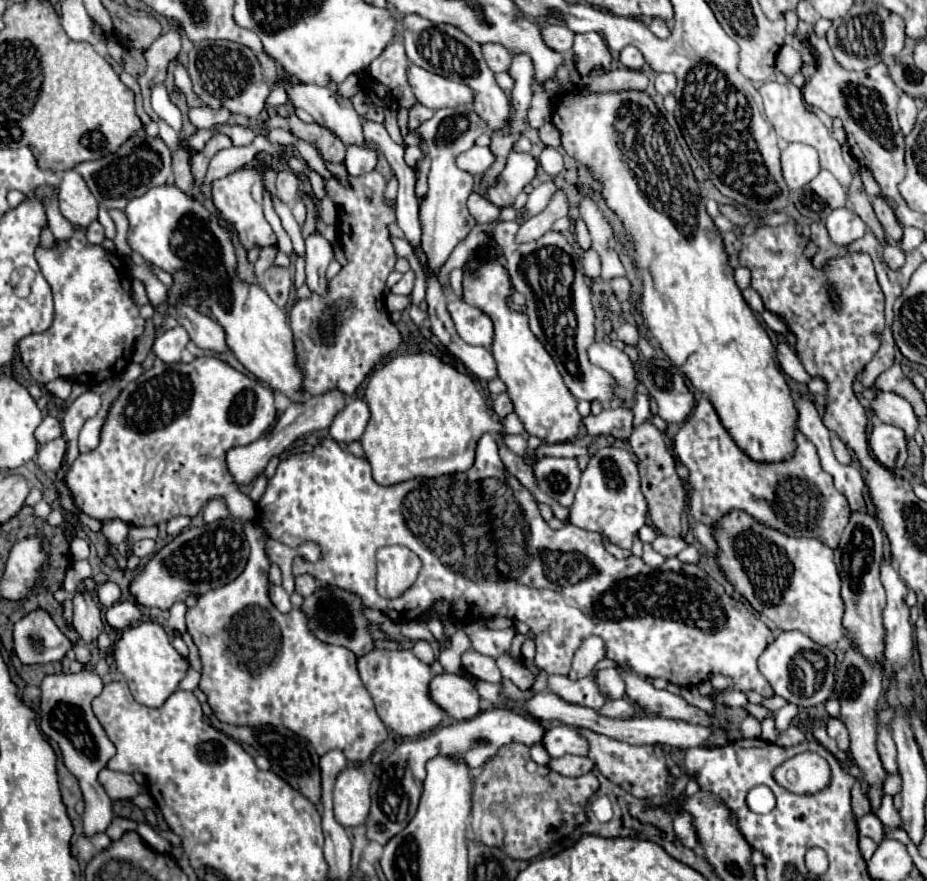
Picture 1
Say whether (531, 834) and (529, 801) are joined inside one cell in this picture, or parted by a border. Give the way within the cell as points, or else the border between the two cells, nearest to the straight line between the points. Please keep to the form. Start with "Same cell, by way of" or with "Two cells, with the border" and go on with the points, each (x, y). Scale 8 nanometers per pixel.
Same cell, by way of (534, 819)

